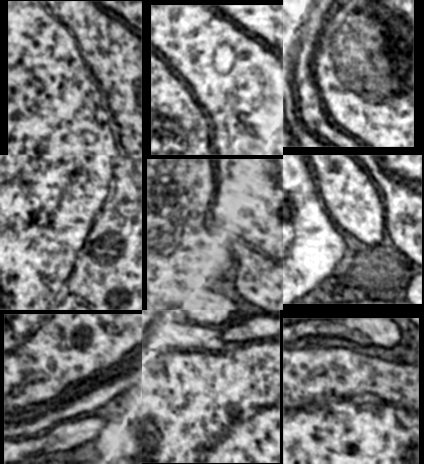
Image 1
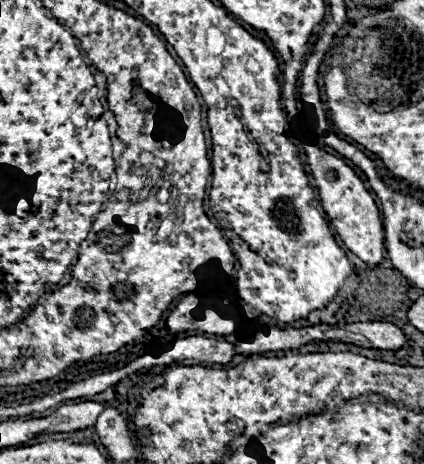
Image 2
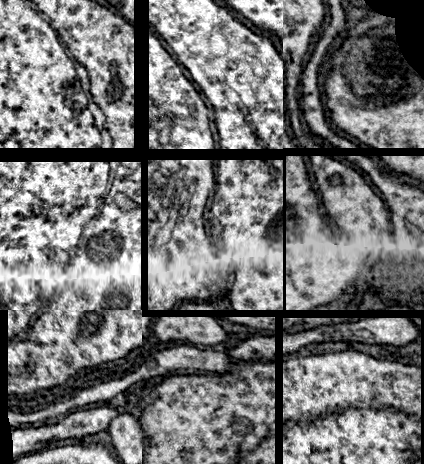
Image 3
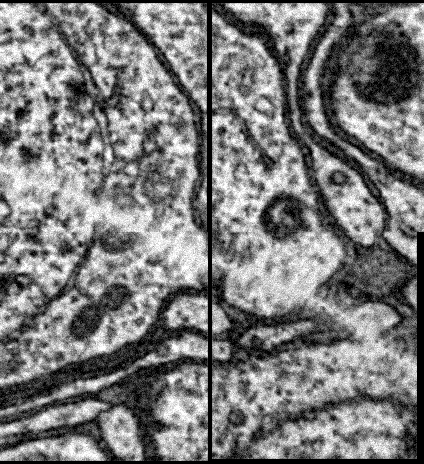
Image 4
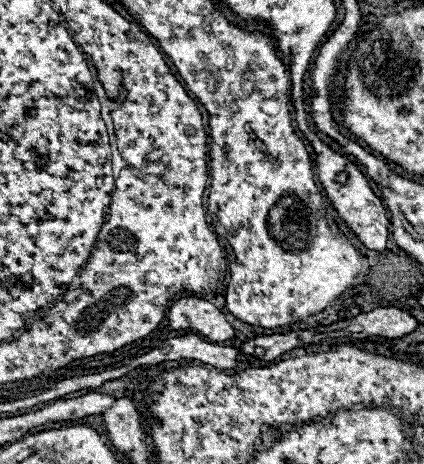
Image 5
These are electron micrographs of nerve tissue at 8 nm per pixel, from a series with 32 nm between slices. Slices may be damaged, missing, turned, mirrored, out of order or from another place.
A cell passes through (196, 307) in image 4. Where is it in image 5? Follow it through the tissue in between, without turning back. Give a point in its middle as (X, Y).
(190, 315)

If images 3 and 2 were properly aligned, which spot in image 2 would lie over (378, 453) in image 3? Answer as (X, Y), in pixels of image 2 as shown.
(381, 448)

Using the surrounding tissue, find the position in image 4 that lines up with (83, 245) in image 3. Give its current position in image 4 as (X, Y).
(96, 238)

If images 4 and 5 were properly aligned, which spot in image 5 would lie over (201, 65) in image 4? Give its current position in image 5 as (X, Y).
(208, 69)

